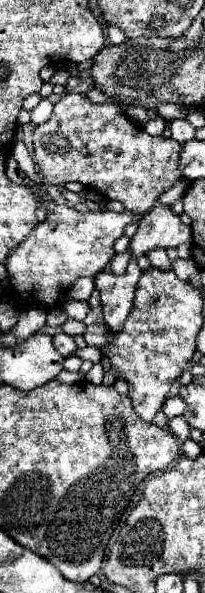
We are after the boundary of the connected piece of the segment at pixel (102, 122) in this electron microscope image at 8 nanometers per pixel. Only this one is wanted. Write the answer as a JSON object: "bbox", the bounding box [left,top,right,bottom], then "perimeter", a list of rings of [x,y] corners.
{"bbox":[32,93,182,213],"perimeter":[[[66,93],[66,95],[62,95],[62,99],[54,105],[54,113],[52,113],[52,117],[50,117],[44,125],[38,125],[38,127],[34,129],[32,139],[34,139],[34,161],[36,161],[40,173],[44,175],[44,179],[46,179],[48,183],[62,187],[62,185],[66,185],[66,183],[70,183],[70,181],[78,181],[78,183],[82,183],[82,185],[88,187],[88,189],[96,189],[96,191],[100,191],[106,199],[118,199],[118,201],[122,201],[124,207],[128,207],[128,209],[134,211],[134,213],[144,213],[144,211],[148,211],[148,209],[154,205],[154,199],[156,199],[164,189],[172,187],[172,185],[182,177],[180,171],[178,171],[178,167],[176,167],[180,149],[182,149],[180,143],[176,143],[174,139],[150,137],[140,125],[134,125],[124,113],[118,113],[118,107],[116,107],[116,105],[96,105],[96,103],[92,103],[92,101],[90,101],[86,95],[82,95],[82,93]]]}

